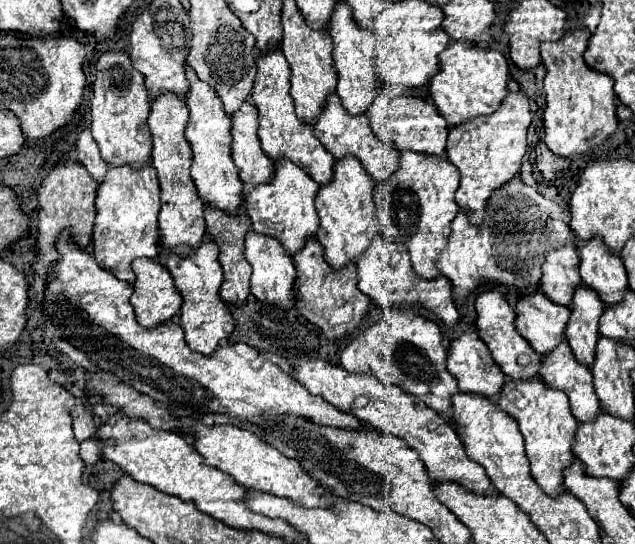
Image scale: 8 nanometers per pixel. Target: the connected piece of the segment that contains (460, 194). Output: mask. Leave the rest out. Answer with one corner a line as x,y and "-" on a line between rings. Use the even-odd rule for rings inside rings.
512,86
496,112
488,116
476,116
462,124
456,124
448,132
446,156
460,170
460,186
456,190
456,202
460,208
472,212
470,222
480,224
484,220
486,198
520,172
522,156
526,154
526,130
532,122
528,94
522,88

